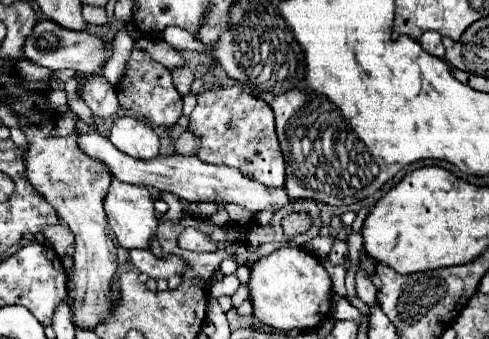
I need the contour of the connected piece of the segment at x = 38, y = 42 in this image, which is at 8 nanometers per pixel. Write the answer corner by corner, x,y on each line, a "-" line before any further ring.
43,20
27,36
25,46
23,46
23,58
37,64
37,66
49,68
51,72
71,68
75,72
83,72
83,74
91,76
91,74
101,72
101,68
105,64
105,58
107,58
107,50
105,50
105,42
101,38
89,34
89,32
65,30
51,20

